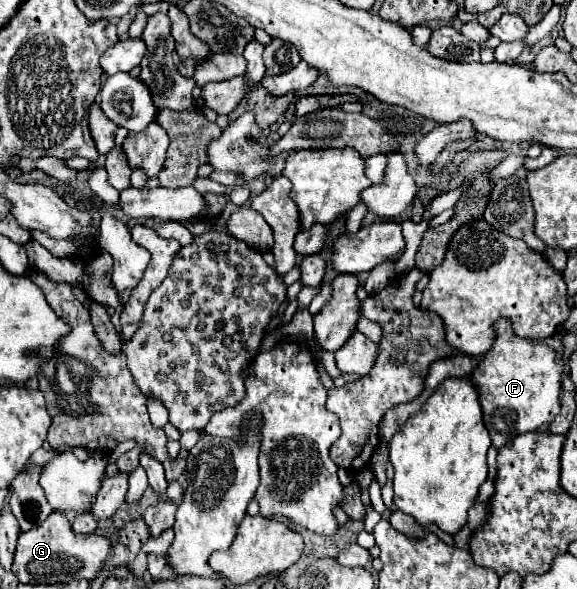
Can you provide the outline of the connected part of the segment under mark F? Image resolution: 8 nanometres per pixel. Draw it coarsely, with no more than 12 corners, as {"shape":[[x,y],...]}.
{"shape":[[493,324],[471,384],[495,448],[559,412],[559,340]]}

